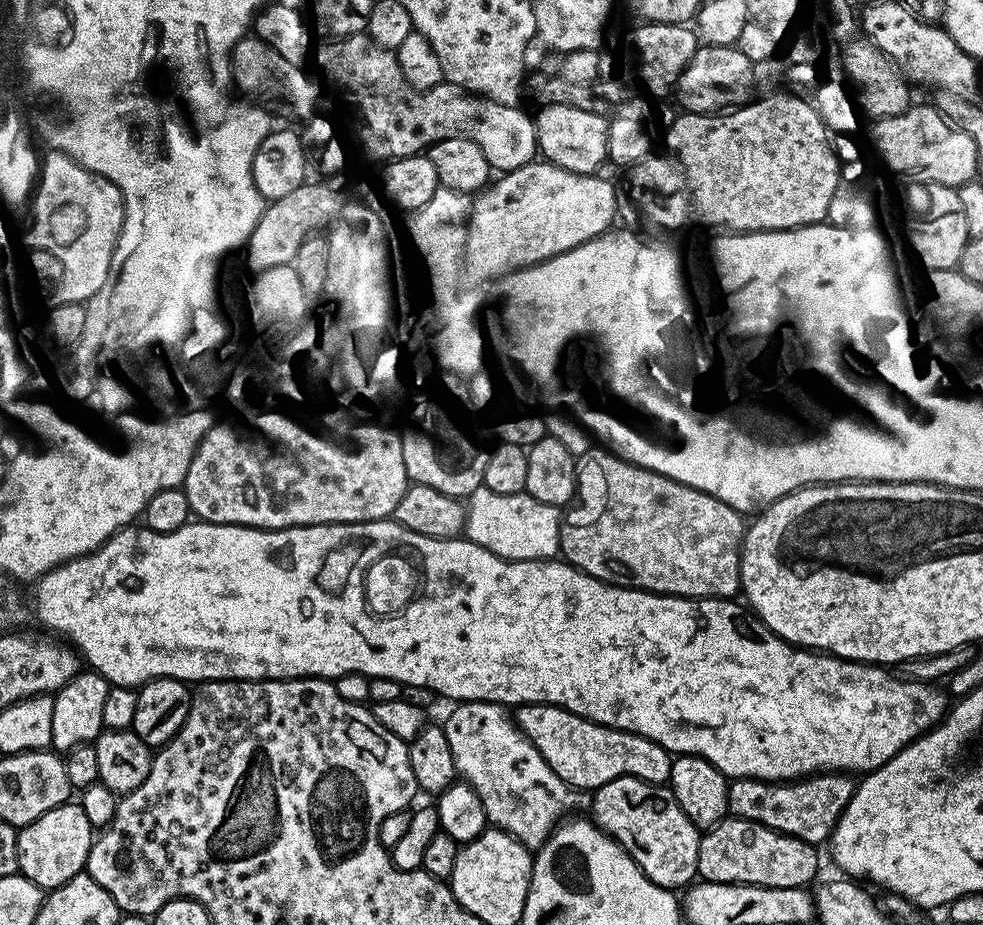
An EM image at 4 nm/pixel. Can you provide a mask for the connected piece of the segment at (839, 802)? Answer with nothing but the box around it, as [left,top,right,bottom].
[728,774,854,845]

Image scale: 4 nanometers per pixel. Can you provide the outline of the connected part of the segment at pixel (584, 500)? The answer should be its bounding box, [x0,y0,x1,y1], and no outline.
[558,451,746,598]

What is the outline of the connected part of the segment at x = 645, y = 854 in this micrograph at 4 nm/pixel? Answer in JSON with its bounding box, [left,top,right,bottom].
[590,776,702,890]

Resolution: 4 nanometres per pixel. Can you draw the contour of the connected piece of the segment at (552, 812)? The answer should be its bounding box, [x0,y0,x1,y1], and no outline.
[442,700,573,850]

